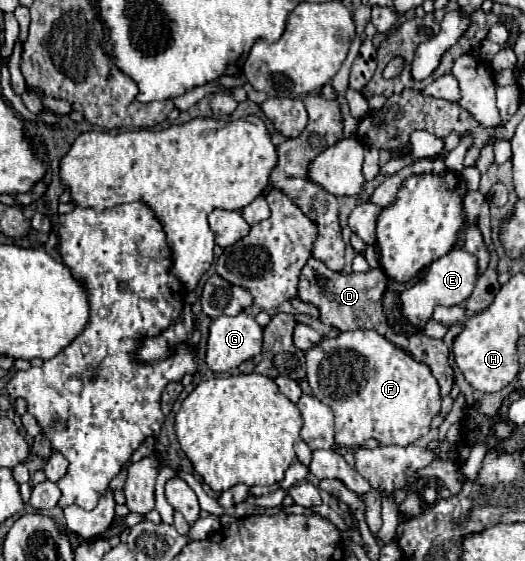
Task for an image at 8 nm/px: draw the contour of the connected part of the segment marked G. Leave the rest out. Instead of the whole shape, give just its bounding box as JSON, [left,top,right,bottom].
[207,316,263,372]

